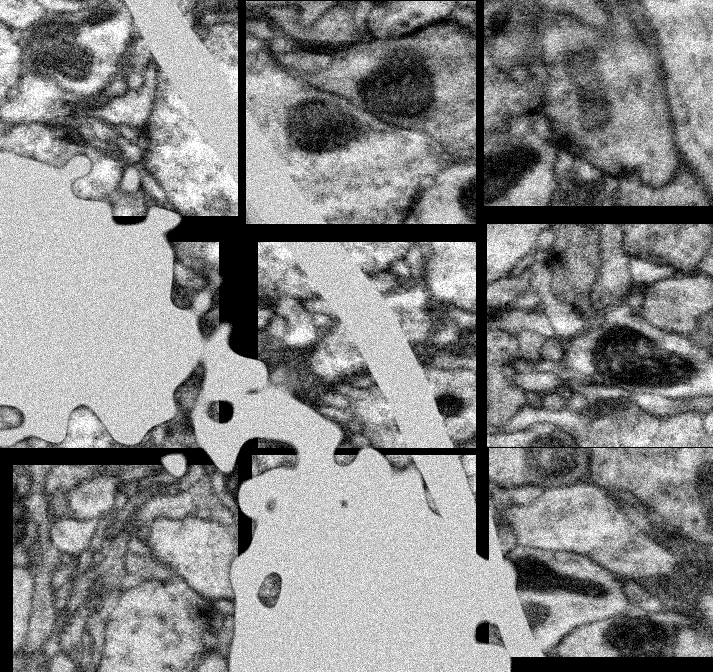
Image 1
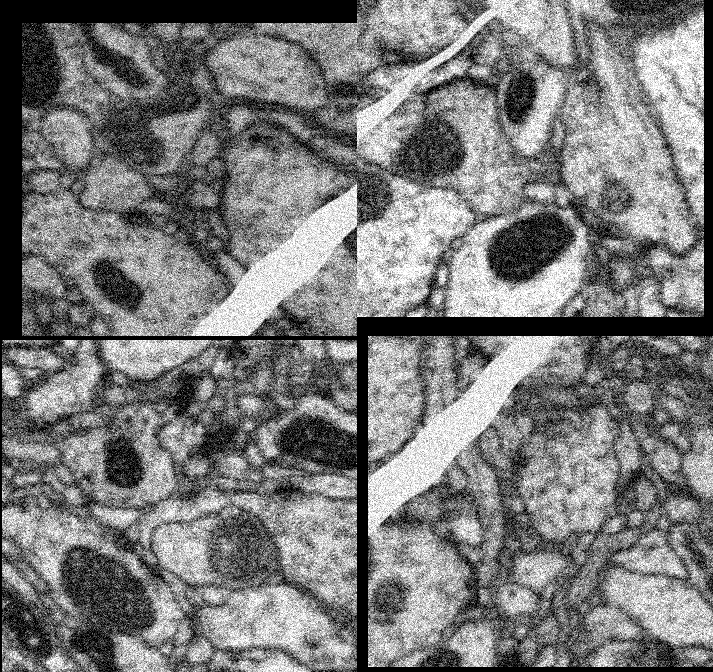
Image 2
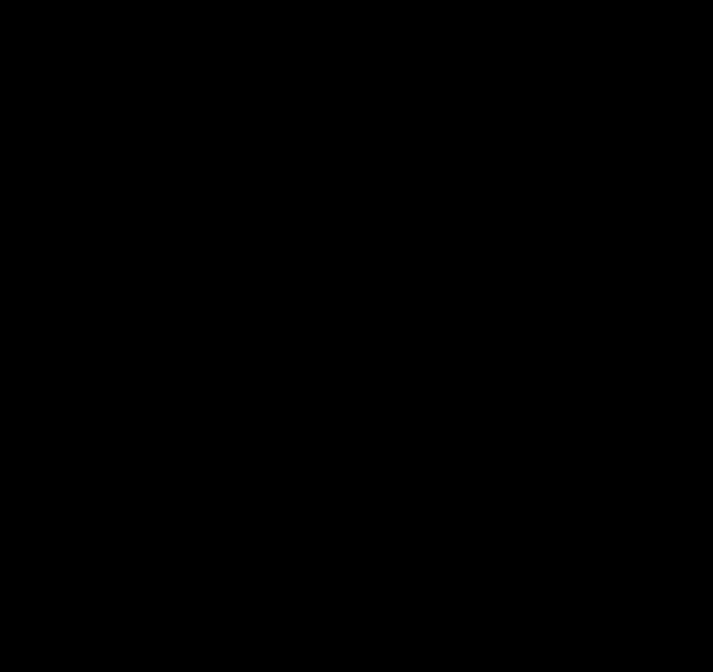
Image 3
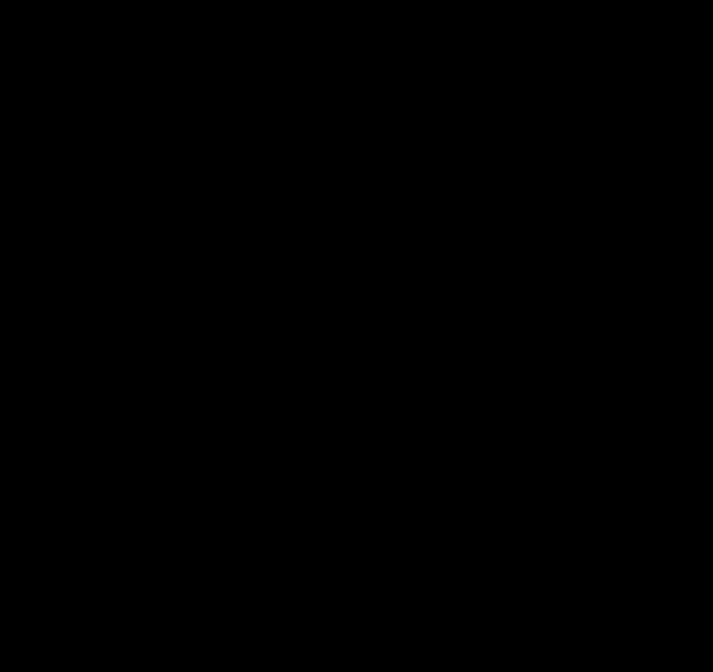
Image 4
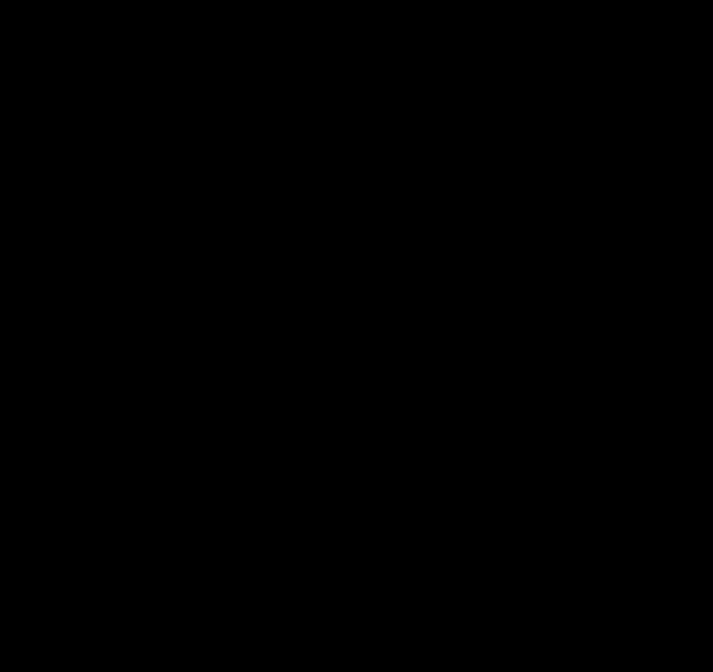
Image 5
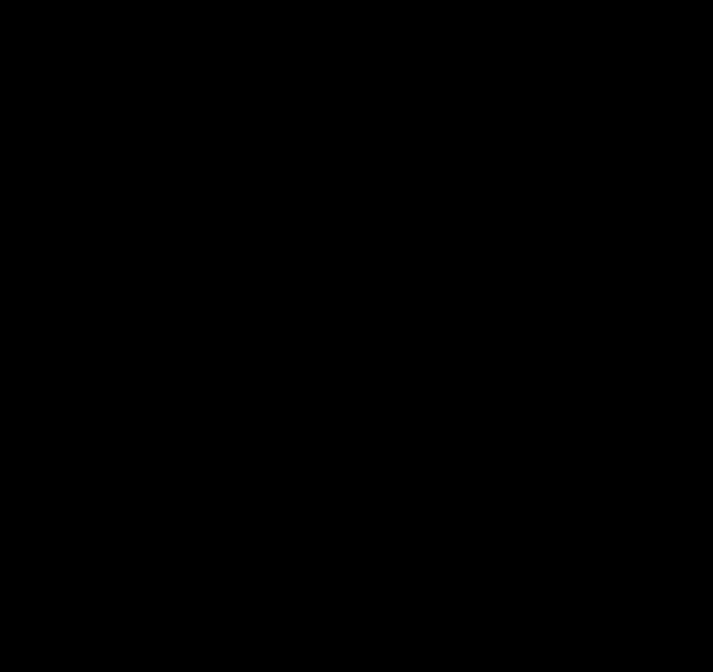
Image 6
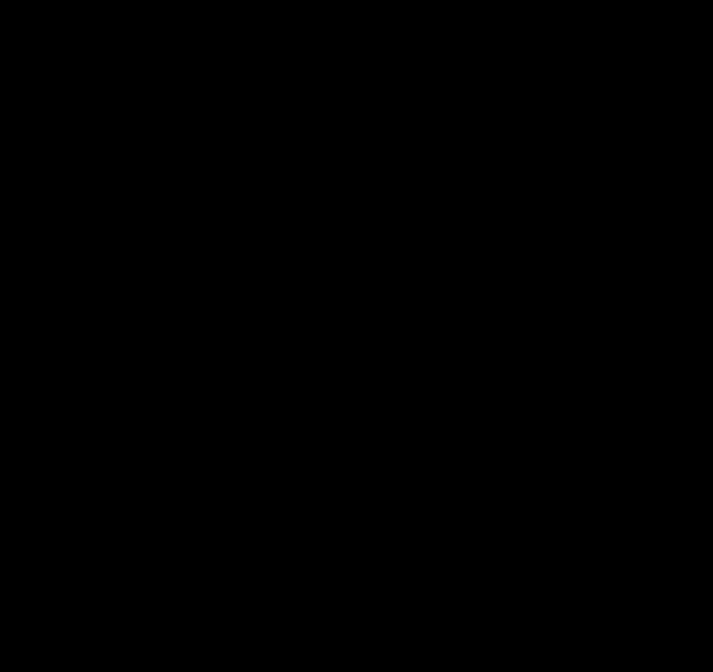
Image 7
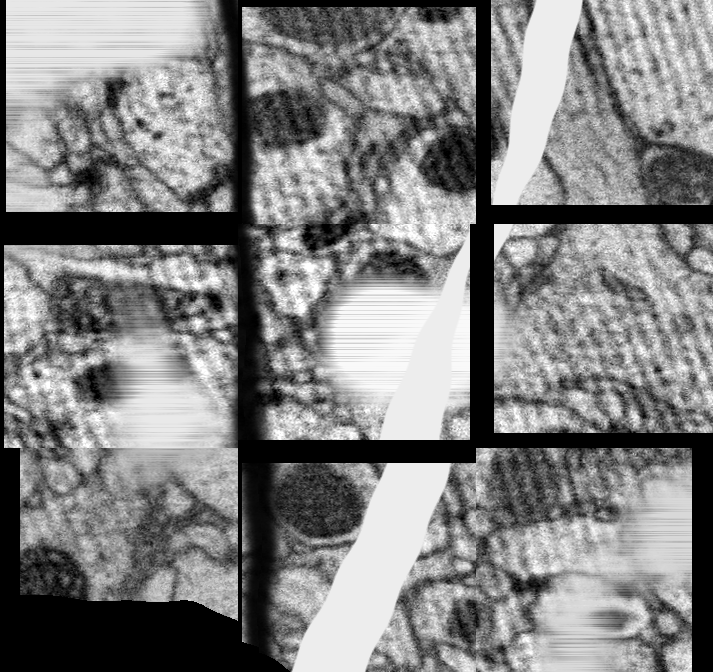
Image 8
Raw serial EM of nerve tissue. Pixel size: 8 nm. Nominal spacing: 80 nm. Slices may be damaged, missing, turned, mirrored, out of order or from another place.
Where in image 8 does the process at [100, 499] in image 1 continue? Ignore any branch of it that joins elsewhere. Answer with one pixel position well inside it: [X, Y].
[62, 478]

